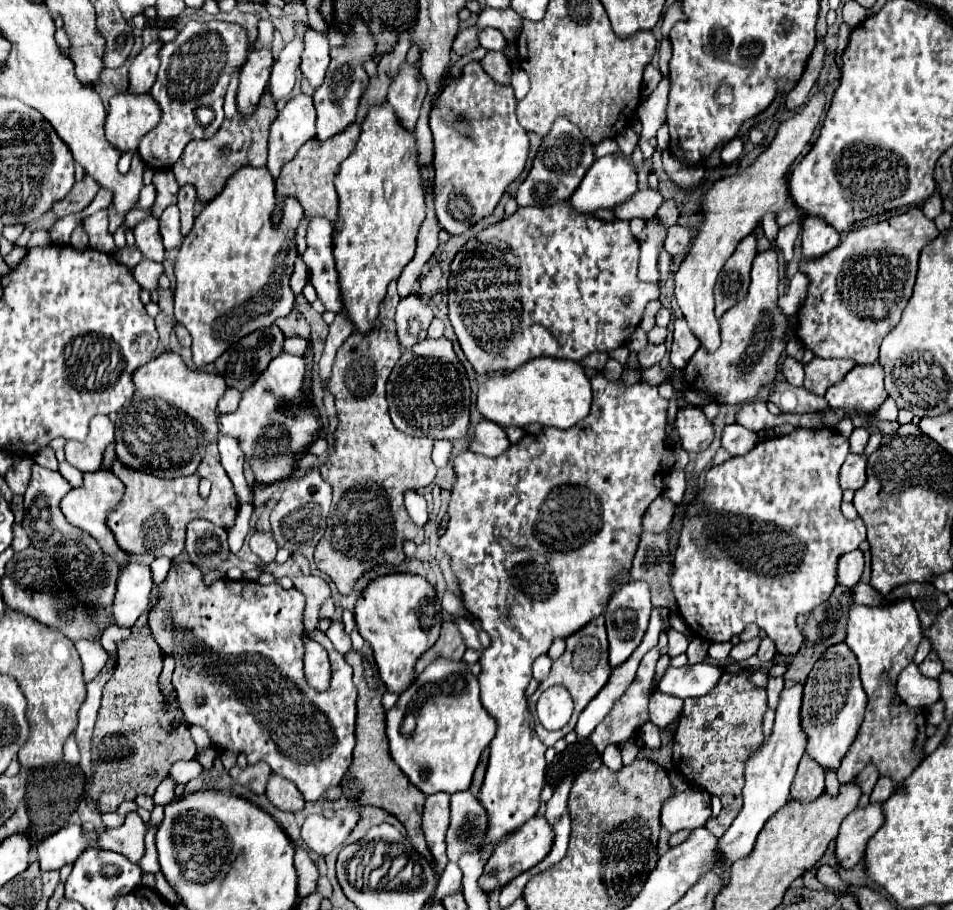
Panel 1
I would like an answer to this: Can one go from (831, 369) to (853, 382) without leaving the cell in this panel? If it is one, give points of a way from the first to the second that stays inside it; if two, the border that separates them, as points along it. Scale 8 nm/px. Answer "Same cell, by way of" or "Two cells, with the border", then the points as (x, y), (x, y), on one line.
Two cells, with the border (824, 396), (829, 386), (842, 380), (847, 375), (847, 372), (850, 372), (856, 364)

